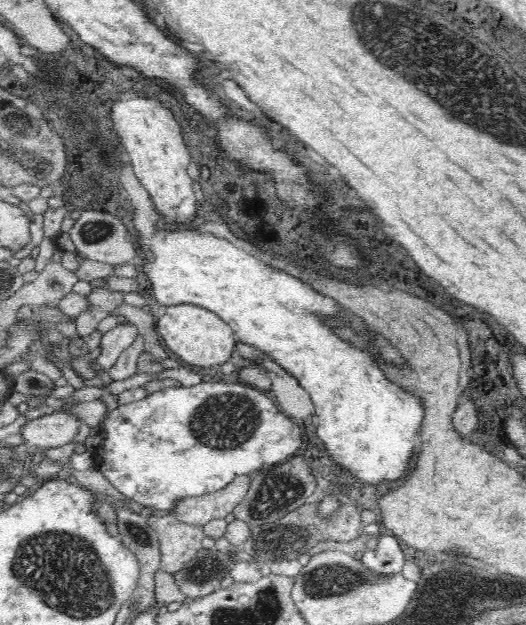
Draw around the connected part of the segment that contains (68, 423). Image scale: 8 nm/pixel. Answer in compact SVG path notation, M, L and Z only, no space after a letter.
M54 410L30 421L20 431L31 446L47 450L72 442L82 422L68 410Z

